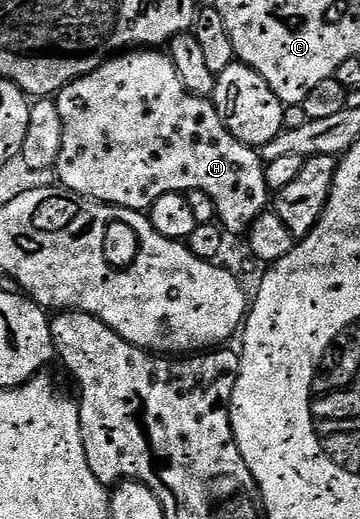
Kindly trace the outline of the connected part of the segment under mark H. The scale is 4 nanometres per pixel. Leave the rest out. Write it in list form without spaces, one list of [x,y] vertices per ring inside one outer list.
[[[139,47],[134,51],[124,51],[114,57],[108,57],[105,63],[101,63],[101,67],[97,67],[89,75],[66,85],[54,98],[54,103],[57,111],[61,111],[63,138],[61,139],[61,155],[57,155],[53,173],[54,176],[59,176],[58,184],[62,188],[87,197],[90,201],[103,201],[107,205],[119,205],[123,209],[138,209],[140,211],[150,210],[151,205],[157,203],[157,199],[161,199],[161,195],[204,193],[209,195],[209,199],[213,199],[218,224],[228,234],[246,234],[247,230],[251,228],[251,224],[263,213],[268,212],[269,190],[265,183],[265,162],[260,150],[241,143],[227,130],[225,123],[221,123],[221,115],[217,115],[214,100],[198,97],[189,92],[185,83],[181,83],[181,79],[177,75],[177,67],[173,67],[170,56],[166,52],[156,51],[151,47]]]

